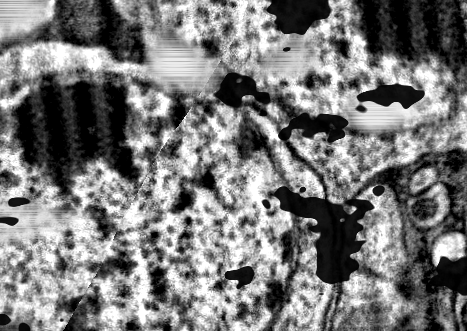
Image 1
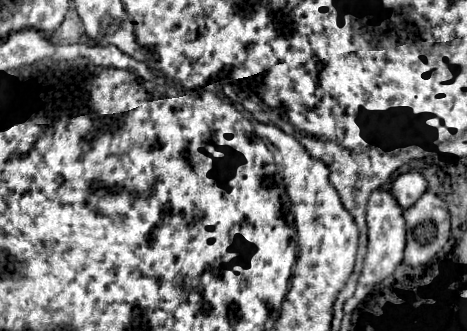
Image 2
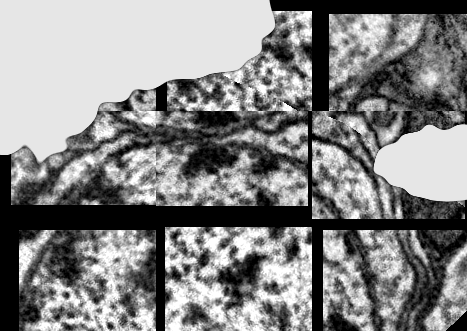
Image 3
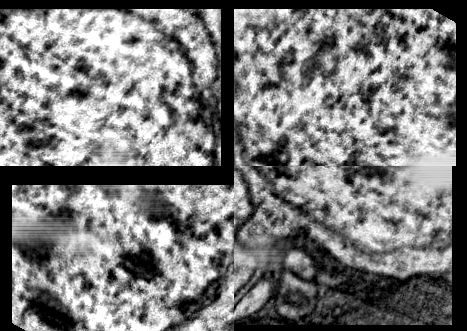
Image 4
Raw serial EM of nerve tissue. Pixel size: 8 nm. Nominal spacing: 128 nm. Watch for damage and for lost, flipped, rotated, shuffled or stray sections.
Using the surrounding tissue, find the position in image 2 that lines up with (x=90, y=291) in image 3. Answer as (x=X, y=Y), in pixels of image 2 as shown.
(x=48, y=141)

